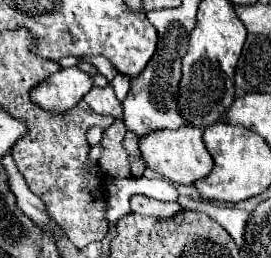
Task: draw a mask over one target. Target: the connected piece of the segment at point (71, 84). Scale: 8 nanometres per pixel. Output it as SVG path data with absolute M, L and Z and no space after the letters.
M68 68L52 74L30 92L30 100L50 114L68 114L90 90L90 74L80 68Z

